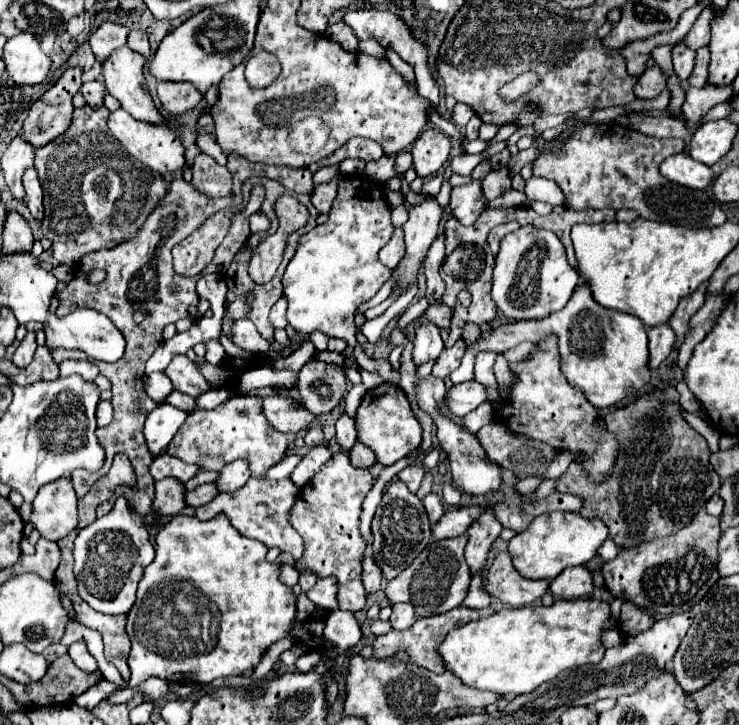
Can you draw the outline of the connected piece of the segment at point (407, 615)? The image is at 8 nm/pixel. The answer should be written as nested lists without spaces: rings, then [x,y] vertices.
[[[399,602],[399,604],[393,604],[393,614],[391,614],[391,620],[395,630],[405,630],[409,628],[413,622],[415,622],[415,612],[413,612],[413,606],[411,604],[405,604],[405,602]]]

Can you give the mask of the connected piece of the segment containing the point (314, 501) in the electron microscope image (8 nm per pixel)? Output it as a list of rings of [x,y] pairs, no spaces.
[[[337,452],[333,460],[313,476],[313,482],[303,486],[301,496],[293,506],[293,516],[289,516],[293,528],[297,528],[305,540],[305,560],[297,562],[297,570],[313,570],[319,578],[337,576],[341,610],[357,612],[367,602],[367,594],[361,584],[361,554],[365,550],[365,542],[359,534],[359,514],[371,486],[373,478],[369,470],[355,468],[347,454]]]

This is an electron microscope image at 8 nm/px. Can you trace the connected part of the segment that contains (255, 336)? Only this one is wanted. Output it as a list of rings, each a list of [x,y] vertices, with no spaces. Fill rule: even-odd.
[[[243,318],[243,324],[233,326],[233,342],[255,354],[263,354],[269,350],[269,344],[265,344],[265,340],[259,336],[257,328],[249,318]]]

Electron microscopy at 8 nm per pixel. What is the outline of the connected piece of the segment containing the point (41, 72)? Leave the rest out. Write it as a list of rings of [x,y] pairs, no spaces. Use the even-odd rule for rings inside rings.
[[[31,32],[9,38],[3,60],[11,80],[21,86],[41,84],[51,70],[51,58],[41,50],[41,42]]]

